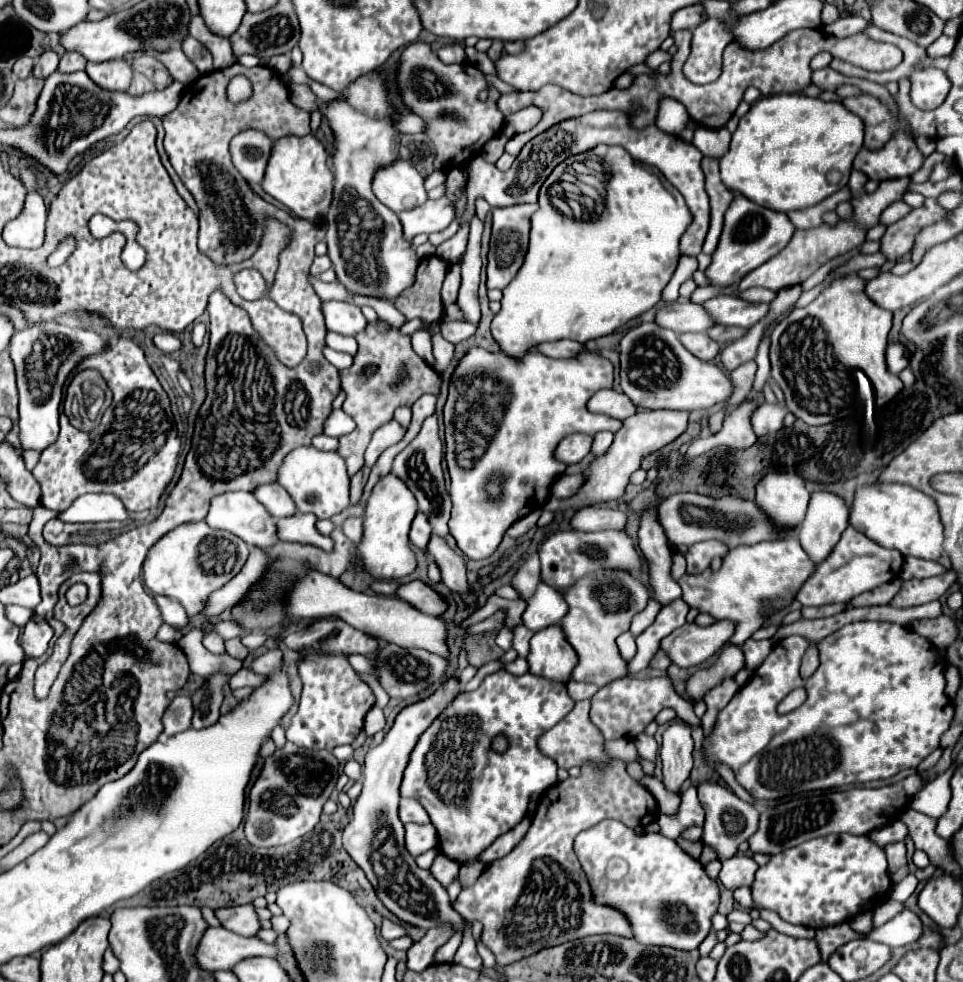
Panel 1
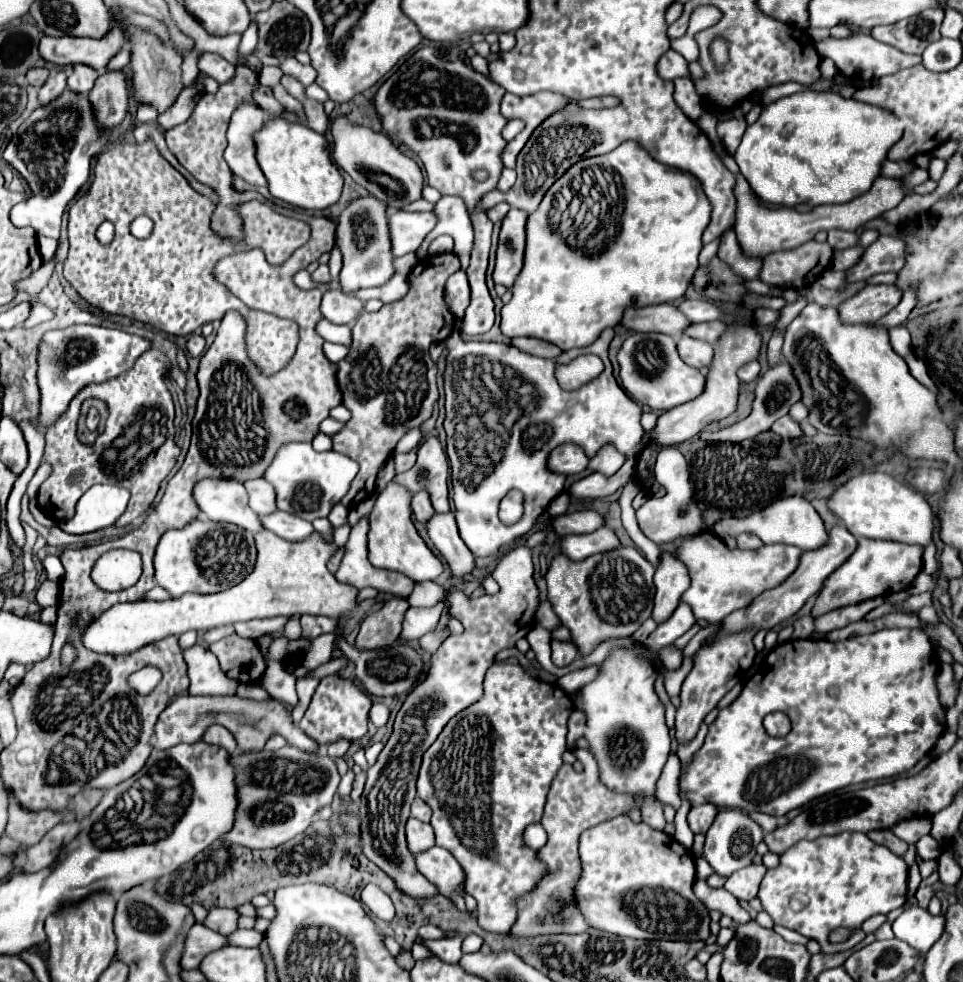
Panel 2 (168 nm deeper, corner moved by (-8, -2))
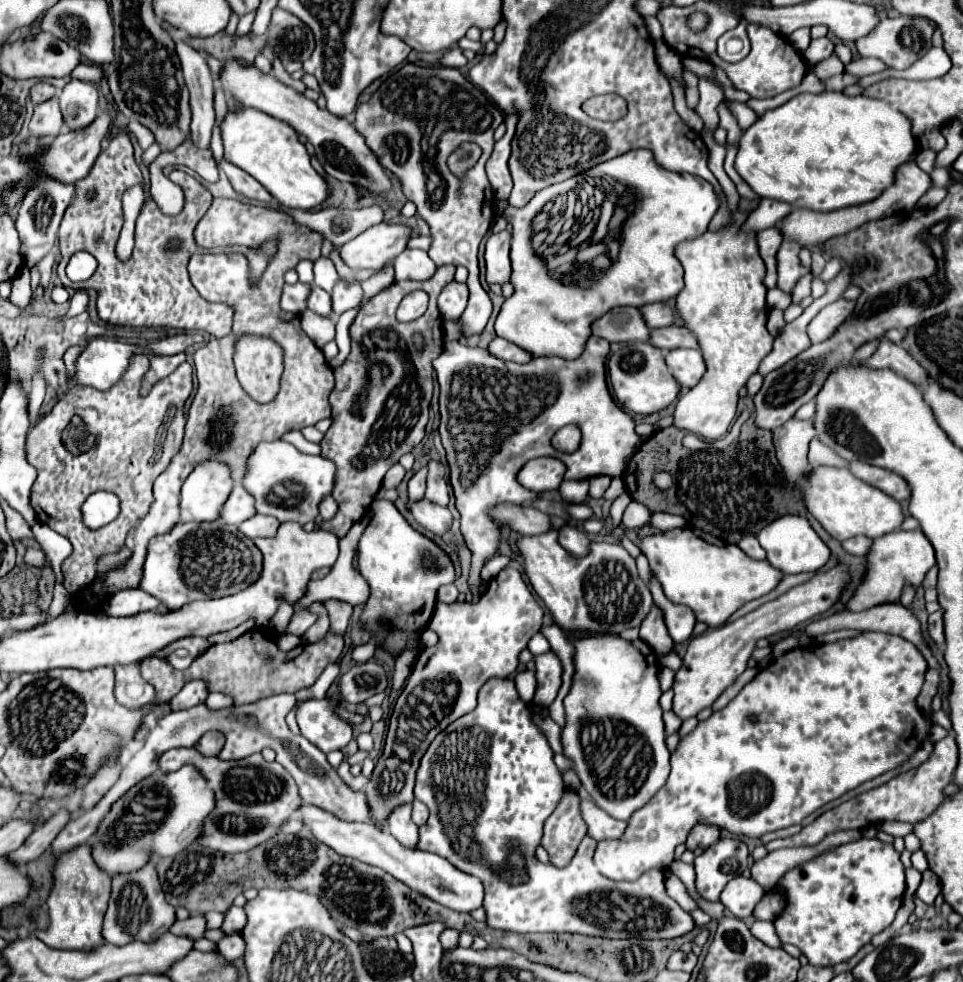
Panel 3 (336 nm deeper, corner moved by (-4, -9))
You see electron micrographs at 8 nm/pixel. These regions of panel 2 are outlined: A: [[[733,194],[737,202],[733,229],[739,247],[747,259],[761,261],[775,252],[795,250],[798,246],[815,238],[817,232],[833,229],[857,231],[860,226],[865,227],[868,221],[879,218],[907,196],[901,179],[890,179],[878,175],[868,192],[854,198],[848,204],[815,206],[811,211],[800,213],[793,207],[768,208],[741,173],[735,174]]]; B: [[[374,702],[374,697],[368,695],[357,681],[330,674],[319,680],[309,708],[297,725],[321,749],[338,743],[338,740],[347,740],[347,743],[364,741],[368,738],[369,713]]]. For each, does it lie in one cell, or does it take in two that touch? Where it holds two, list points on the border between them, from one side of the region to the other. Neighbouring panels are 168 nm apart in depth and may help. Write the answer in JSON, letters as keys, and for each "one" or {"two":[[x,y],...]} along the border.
{"A":"one","B":"one"}

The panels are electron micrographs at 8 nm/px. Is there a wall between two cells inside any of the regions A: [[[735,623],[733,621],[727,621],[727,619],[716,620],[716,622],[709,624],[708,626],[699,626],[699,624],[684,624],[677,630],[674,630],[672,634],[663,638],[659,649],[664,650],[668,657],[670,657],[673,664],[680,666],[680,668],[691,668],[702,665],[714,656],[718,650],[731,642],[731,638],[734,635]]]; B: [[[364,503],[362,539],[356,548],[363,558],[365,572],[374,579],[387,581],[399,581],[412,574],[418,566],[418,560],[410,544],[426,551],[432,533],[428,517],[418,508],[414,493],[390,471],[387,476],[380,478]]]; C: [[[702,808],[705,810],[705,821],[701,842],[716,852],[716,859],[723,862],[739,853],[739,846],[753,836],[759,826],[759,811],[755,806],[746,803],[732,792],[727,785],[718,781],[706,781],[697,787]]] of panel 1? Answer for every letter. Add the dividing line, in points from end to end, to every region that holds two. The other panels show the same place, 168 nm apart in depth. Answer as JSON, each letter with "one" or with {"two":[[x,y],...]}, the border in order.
{"A":"one","B":{"two":[[418,508],[408,530],[408,539],[411,543]]},"C":"one"}

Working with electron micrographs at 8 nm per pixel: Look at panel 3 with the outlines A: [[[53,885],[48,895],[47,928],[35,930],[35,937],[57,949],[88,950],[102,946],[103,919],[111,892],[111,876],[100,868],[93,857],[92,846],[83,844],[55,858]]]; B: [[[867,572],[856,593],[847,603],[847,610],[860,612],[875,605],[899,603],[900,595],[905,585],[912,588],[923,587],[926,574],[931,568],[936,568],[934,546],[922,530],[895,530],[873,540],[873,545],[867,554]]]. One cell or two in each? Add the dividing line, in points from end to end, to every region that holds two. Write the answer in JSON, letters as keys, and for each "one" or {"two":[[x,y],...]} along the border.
{"A":"one","B":"one"}

